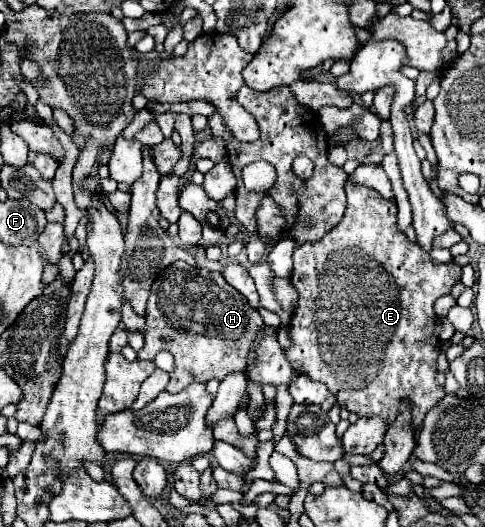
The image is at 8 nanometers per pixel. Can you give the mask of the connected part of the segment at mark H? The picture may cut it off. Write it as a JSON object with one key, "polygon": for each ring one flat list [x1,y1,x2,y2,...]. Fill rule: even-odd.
{"polygon":[[174,261,152,283,146,309,148,333,138,359,154,359,162,349,174,355,176,365,170,373,168,393,180,393,192,383,208,383,210,379,222,381,226,375,246,369,248,349,262,323,258,311,224,281,222,273]]}

